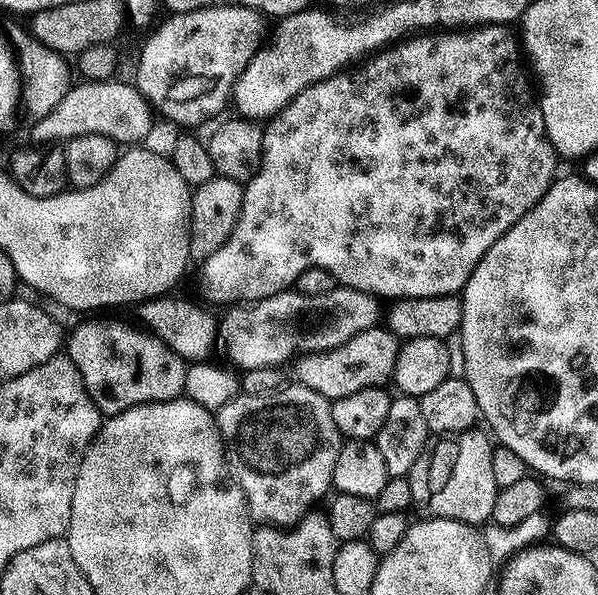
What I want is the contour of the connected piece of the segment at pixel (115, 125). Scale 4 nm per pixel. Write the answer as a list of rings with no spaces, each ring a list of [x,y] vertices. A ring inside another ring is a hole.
[[[80,81],[80,84],[69,86],[67,93],[36,123],[31,124],[33,144],[36,145],[63,145],[74,137],[87,135],[101,135],[110,137],[118,145],[140,145],[144,138],[152,131],[154,112],[142,97],[136,86],[109,81],[107,83],[89,83]]]

